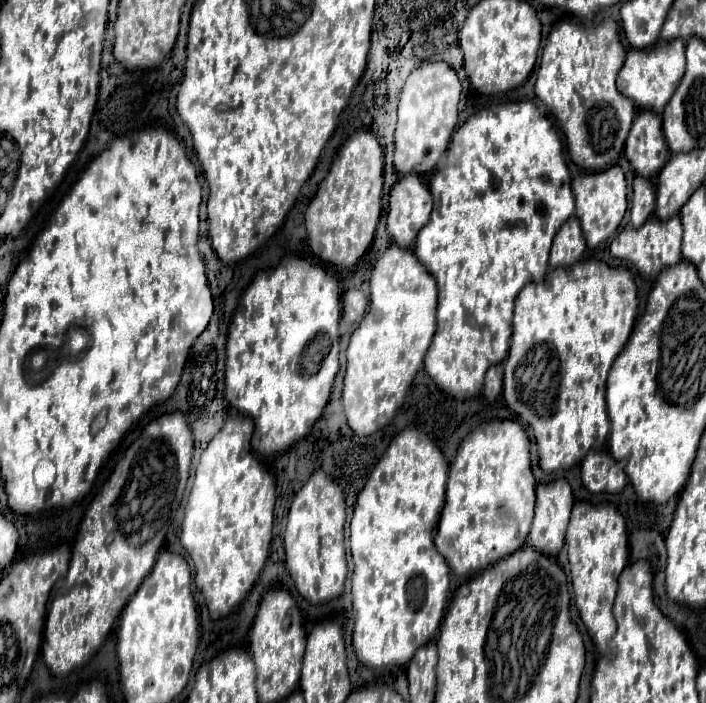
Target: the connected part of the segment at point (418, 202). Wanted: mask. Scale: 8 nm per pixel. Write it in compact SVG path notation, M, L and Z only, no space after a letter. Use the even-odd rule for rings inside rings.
M414 174L402 176L390 192L386 218L392 242L400 248L412 248L420 228L428 222L430 212L432 194L428 192L428 186L424 186L424 182Z

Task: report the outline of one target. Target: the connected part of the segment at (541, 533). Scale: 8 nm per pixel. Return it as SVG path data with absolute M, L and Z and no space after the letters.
M556 480L536 488L536 516L528 542L532 548L536 548L536 552L558 556L564 546L572 506L574 496L566 480Z

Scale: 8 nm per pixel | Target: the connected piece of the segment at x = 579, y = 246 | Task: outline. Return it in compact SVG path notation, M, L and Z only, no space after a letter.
M572 216L556 234L550 250L550 268L570 268L586 254L586 240L580 222Z

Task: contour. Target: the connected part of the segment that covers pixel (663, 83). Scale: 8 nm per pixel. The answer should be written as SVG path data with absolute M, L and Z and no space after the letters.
M678 38L672 42L658 42L648 50L628 50L626 62L616 78L618 90L628 96L638 106L638 110L650 110L660 114L672 98L676 84L680 84L684 76L684 48L684 40Z

